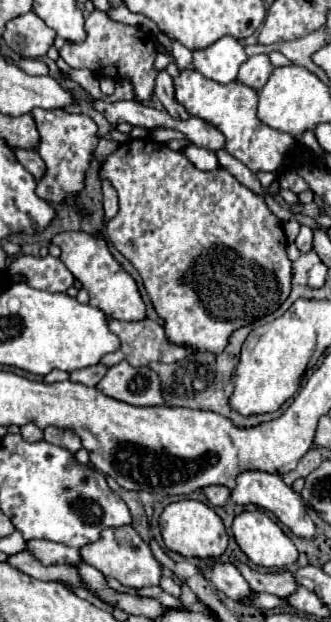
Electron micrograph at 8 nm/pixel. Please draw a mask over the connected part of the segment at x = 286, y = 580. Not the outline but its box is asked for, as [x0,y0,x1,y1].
[235,564,299,596]

